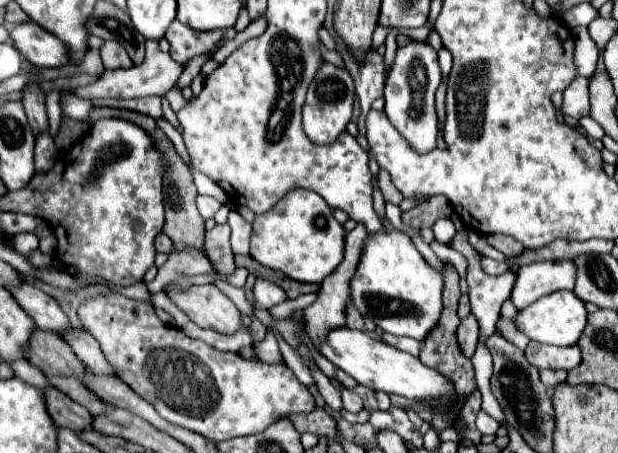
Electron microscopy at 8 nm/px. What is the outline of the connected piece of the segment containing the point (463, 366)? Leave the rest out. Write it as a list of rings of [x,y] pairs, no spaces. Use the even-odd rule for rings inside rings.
[[[446,264],[446,268],[444,268],[444,294],[442,294],[444,314],[440,318],[440,326],[436,326],[436,330],[432,330],[432,334],[426,338],[424,348],[420,350],[420,360],[424,364],[434,366],[436,370],[448,374],[448,378],[452,378],[452,382],[456,382],[456,390],[460,390],[460,398],[462,398],[462,396],[472,394],[472,390],[476,388],[476,380],[474,380],[472,362],[470,362],[470,358],[466,358],[462,354],[462,348],[456,340],[456,328],[460,324],[460,318],[458,318],[456,310],[458,310],[460,296],[462,296],[462,292],[460,292],[460,286],[458,286],[458,272],[450,264]]]

